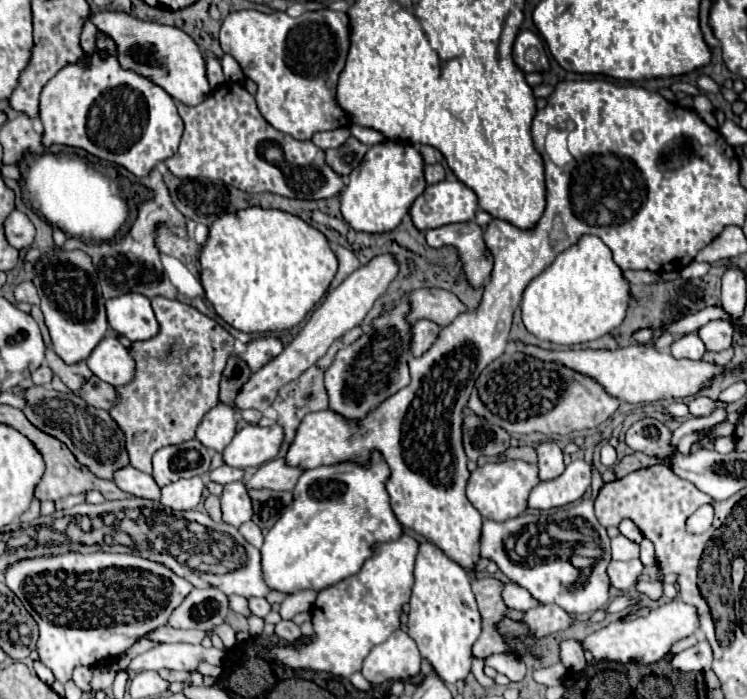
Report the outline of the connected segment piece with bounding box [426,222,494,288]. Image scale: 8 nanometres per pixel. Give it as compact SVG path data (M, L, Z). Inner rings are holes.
M476 222L448 224L434 230L426 230L428 246L444 248L452 246L458 252L462 272L470 280L472 288L482 288L492 272L492 256L484 244L482 228Z

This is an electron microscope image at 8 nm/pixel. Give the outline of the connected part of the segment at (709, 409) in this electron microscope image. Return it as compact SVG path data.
M696 396L696 398L692 398L692 400L688 402L688 406L690 406L690 412L692 412L694 416L708 416L708 414L712 414L716 408L726 408L728 404L726 404L726 402L720 402L720 400L712 400L712 398L708 398L708 396Z

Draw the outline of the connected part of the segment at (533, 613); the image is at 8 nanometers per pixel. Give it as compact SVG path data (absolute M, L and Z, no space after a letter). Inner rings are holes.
M548 604L548 606L538 606L526 612L524 624L532 630L534 636L546 636L558 630L566 630L574 624L572 616L566 614L562 608Z

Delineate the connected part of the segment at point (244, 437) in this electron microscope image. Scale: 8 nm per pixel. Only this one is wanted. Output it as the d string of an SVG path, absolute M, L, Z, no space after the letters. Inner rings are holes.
M248 424L236 432L234 440L224 448L224 462L234 468L260 468L266 460L274 460L280 452L284 430L278 424L268 428Z

